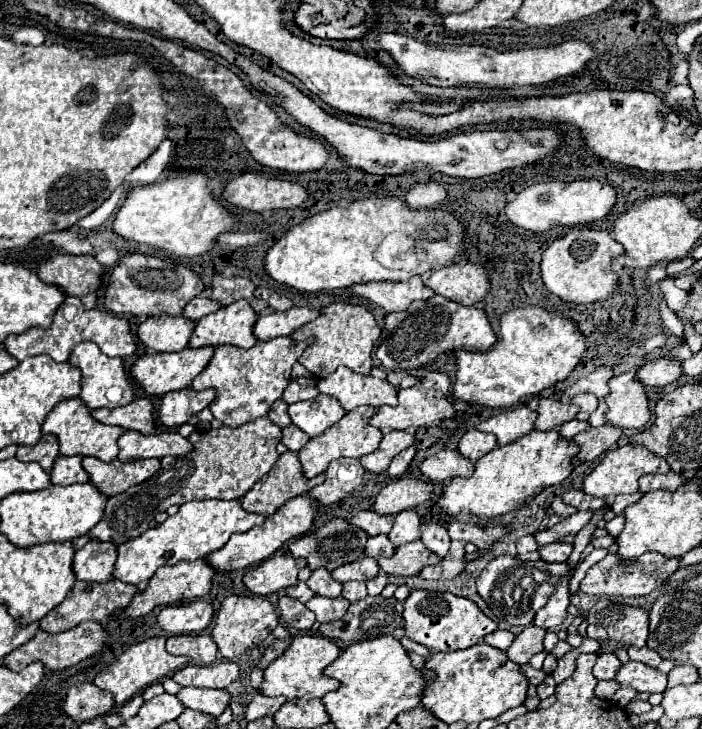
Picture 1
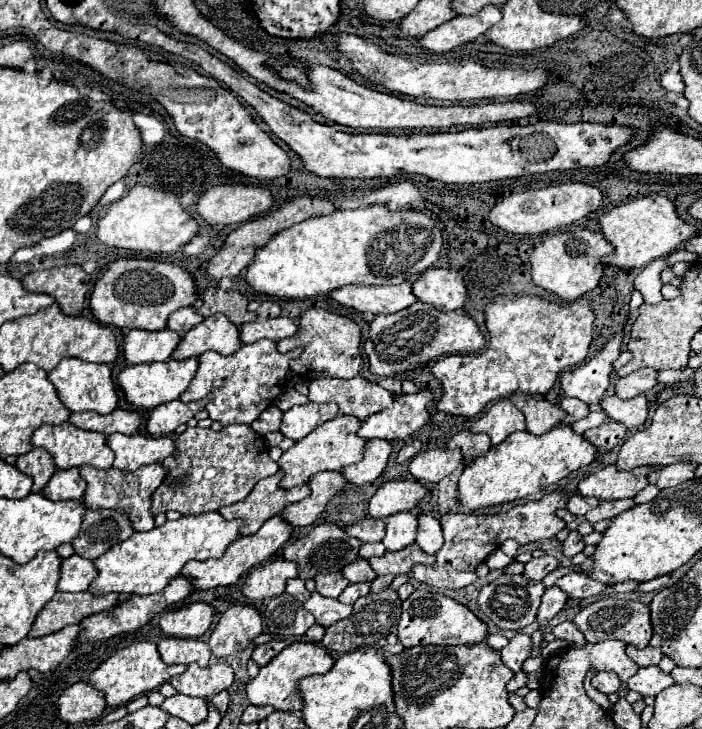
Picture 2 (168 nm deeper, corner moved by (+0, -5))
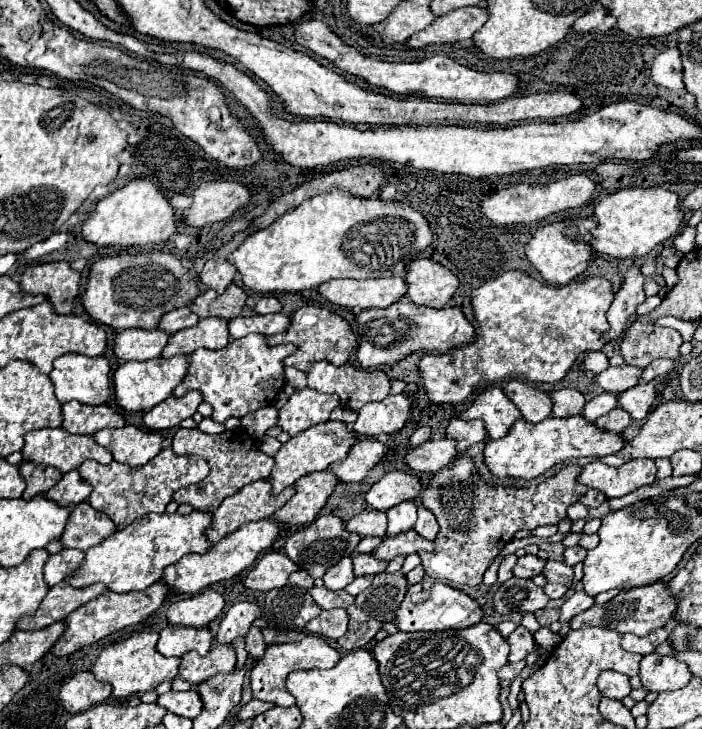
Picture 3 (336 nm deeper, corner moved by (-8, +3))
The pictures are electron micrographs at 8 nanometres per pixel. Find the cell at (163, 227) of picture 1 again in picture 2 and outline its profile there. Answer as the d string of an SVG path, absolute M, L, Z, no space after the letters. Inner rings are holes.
M136 184L124 198L110 204L110 208L98 220L100 242L116 248L138 252L178 252L198 234L196 218L180 204L180 196Z

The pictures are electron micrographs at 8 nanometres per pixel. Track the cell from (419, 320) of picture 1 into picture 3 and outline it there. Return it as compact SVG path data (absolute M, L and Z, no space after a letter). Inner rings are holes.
M400 298L388 308L368 308L356 316L356 360L362 368L376 368L380 364L394 364L414 352L446 352L454 346L464 346L472 340L474 328L464 318L460 308L426 308Z

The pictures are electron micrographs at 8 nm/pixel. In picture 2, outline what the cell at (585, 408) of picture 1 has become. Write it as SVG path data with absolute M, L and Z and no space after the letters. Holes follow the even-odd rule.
M564 398L564 400L560 402L560 406L568 412L568 416L566 416L564 424L574 424L576 420L582 420L582 418L584 418L584 416L588 416L588 412L590 412L588 404L580 402L578 398Z

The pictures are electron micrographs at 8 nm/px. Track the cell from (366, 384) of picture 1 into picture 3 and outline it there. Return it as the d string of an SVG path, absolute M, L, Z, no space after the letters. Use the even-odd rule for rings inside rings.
M320 360L306 372L306 378L308 378L308 388L314 388L314 390L326 392L326 394L338 394L342 408L350 408L354 412L358 412L368 402L382 400L390 392L390 380L388 380L386 372L382 372L382 370L362 370L362 368L354 368L352 364L334 366L326 360Z

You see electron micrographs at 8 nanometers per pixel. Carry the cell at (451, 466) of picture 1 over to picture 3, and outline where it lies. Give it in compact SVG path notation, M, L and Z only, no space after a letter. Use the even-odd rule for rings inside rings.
M442 438L442 440L428 440L418 448L408 450L404 456L404 462L414 470L414 472L426 472L434 474L436 470L442 470L448 466L448 462L458 454L456 442Z

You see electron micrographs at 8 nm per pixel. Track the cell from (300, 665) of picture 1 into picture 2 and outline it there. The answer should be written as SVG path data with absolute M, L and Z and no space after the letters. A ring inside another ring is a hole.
M294 642L286 650L282 650L278 656L272 658L264 668L260 668L258 676L252 678L246 686L246 694L250 704L254 706L264 706L270 704L276 710L302 710L304 700L298 688L298 680L310 674L324 674L334 666L334 658L330 656L328 650L314 642Z

